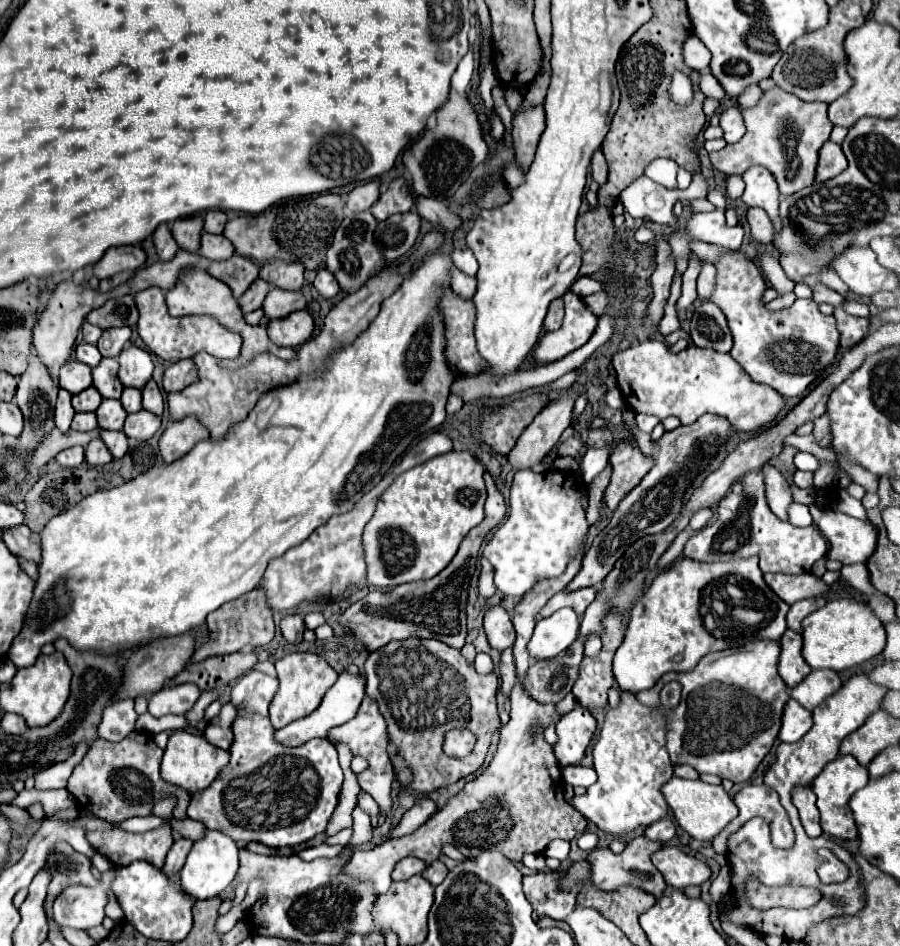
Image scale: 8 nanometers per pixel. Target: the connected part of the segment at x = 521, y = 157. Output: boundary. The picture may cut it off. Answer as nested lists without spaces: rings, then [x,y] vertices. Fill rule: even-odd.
[[[532,105],[518,109],[512,119],[512,137],[516,145],[516,161],[526,169],[534,161],[536,145],[544,133],[544,107]]]

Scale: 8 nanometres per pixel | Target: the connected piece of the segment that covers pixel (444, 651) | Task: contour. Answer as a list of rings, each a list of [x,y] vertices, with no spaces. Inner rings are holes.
[[[406,639],[384,645],[382,649],[370,653],[370,657],[364,663],[364,675],[366,675],[366,695],[378,703],[378,709],[388,725],[388,743],[396,749],[396,755],[412,771],[412,781],[406,787],[414,791],[416,799],[428,797],[436,789],[456,783],[458,779],[472,775],[482,767],[492,737],[500,729],[500,719],[496,711],[498,677],[494,673],[488,675],[476,673],[474,665],[464,659],[460,649],[448,647],[442,641]],[[454,727],[468,727],[472,733],[478,735],[474,751],[464,759],[448,759],[446,753],[442,751],[444,733]]]

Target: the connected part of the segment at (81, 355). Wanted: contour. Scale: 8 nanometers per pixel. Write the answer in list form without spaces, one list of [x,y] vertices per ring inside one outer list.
[[[80,343],[80,345],[76,347],[74,355],[76,355],[78,361],[82,361],[82,363],[86,363],[86,365],[90,365],[90,367],[96,367],[96,365],[100,363],[100,359],[102,359],[100,351],[96,349],[96,345],[90,345],[90,343]]]

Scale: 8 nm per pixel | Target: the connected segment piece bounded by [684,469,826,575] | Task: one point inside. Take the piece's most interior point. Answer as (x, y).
(745, 526)

